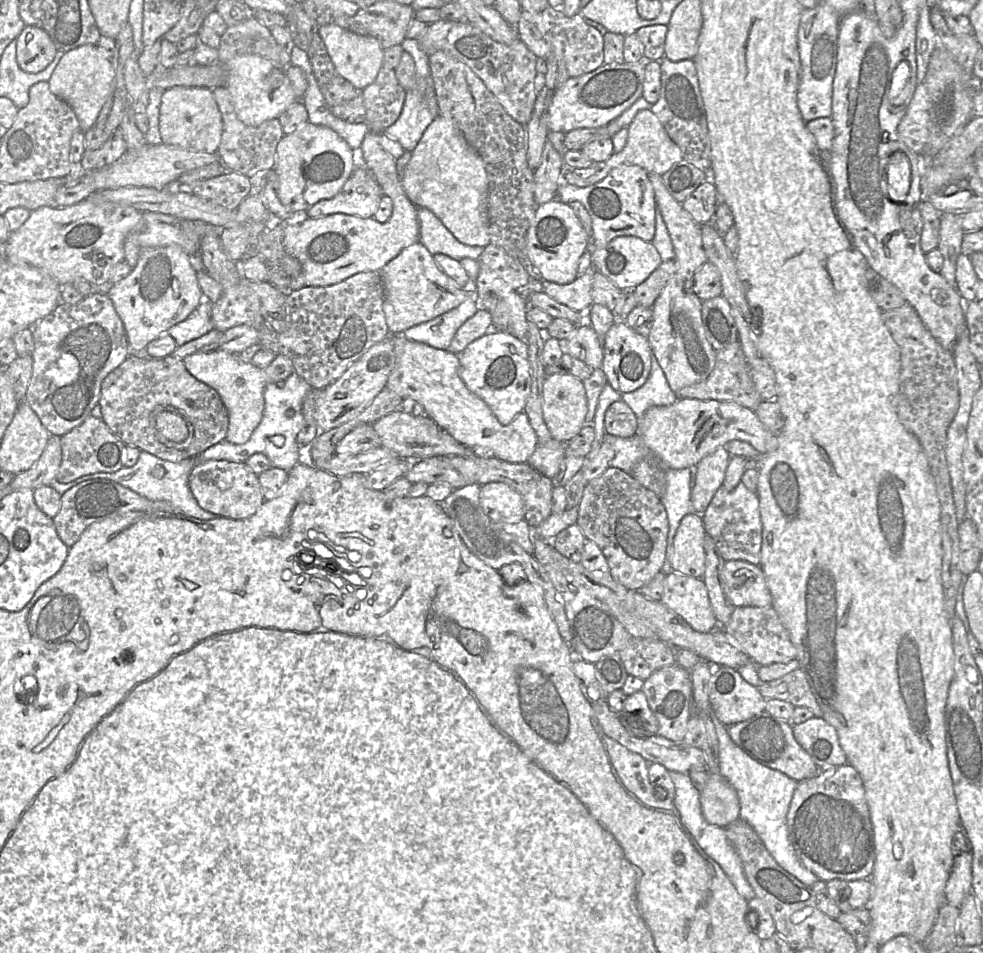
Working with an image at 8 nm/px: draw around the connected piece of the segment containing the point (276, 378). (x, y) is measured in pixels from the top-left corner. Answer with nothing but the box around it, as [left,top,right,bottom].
[182,350,294,445]

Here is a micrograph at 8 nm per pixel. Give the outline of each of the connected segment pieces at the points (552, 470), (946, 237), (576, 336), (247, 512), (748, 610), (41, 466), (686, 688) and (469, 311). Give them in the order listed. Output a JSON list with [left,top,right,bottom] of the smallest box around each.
[[527,438,567,479],[937,213,965,289],[558,325,604,368],[189,460,265,520],[722,607,797,666],[8,435,62,492],[641,663,697,741],[401,298,478,350]]

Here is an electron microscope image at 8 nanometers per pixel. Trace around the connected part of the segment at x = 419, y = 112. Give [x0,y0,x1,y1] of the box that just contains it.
[381,38,439,152]

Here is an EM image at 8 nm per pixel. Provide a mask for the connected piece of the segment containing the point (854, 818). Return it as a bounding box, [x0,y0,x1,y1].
[787,763,875,881]

